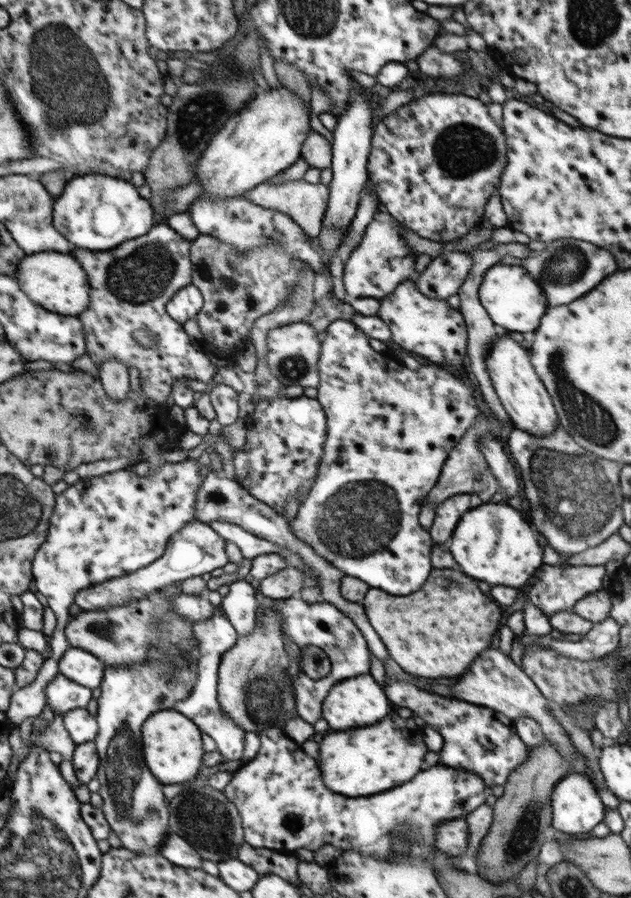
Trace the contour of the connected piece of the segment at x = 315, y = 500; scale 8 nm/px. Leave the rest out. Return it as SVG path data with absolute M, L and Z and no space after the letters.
M335 320L325 331L316 396L326 415L324 456L313 488L288 524L298 539L346 575L388 594L406 596L422 588L432 570L430 556L434 542L418 523L420 508L450 451L479 415L478 400L464 376L442 365L426 361L420 368L408 368L392 351L376 352L369 344L369 336L352 321Z

